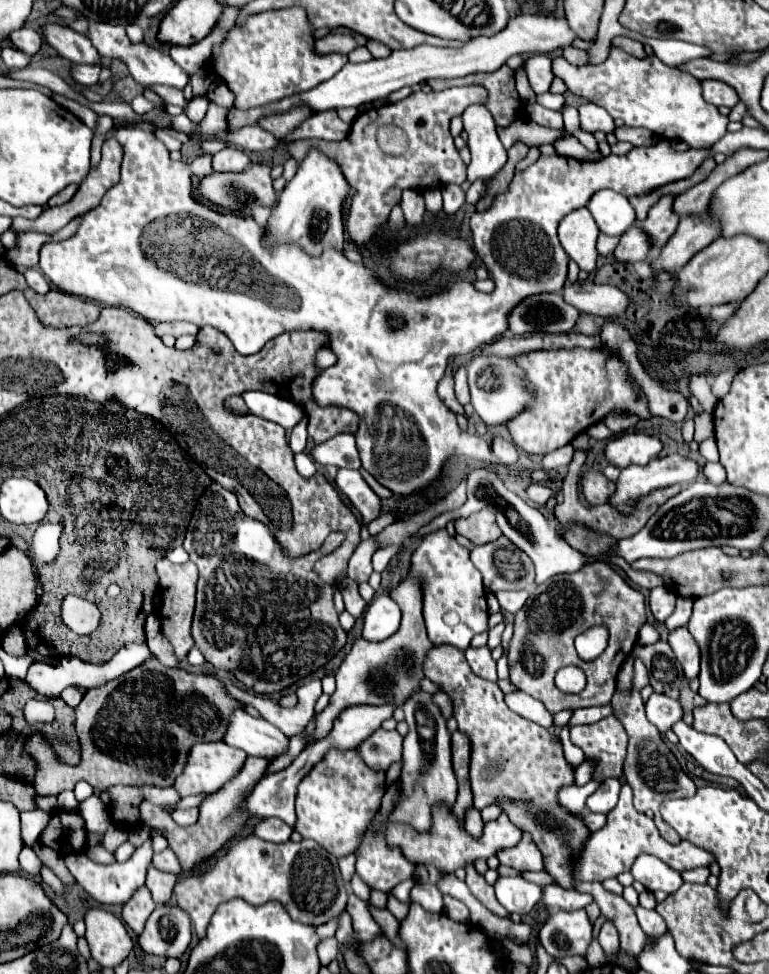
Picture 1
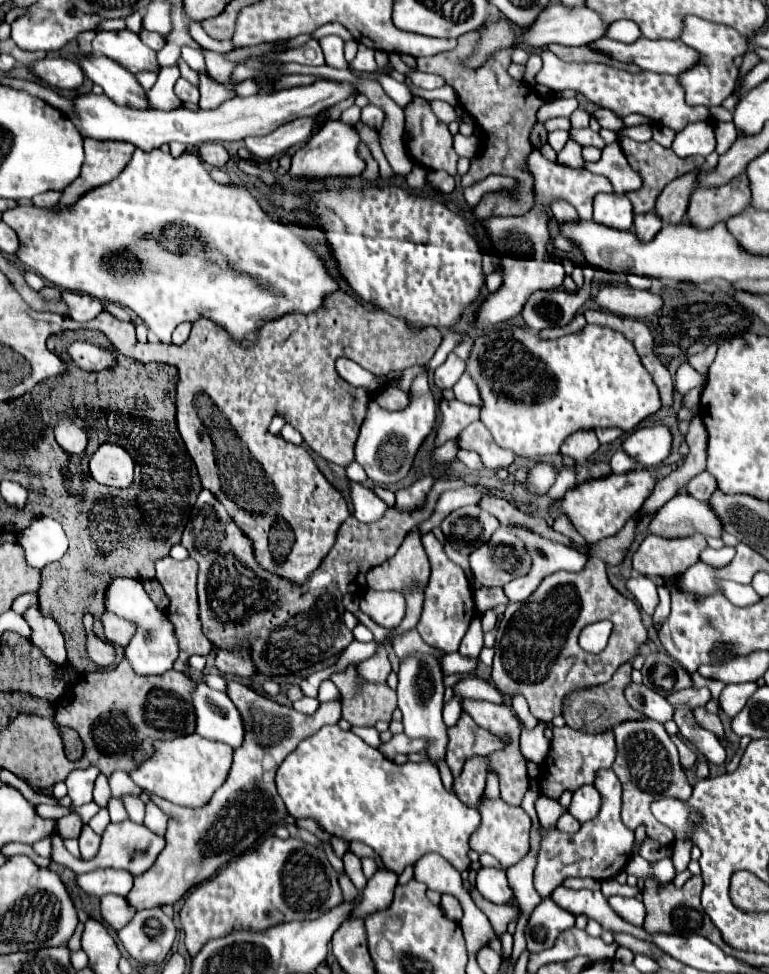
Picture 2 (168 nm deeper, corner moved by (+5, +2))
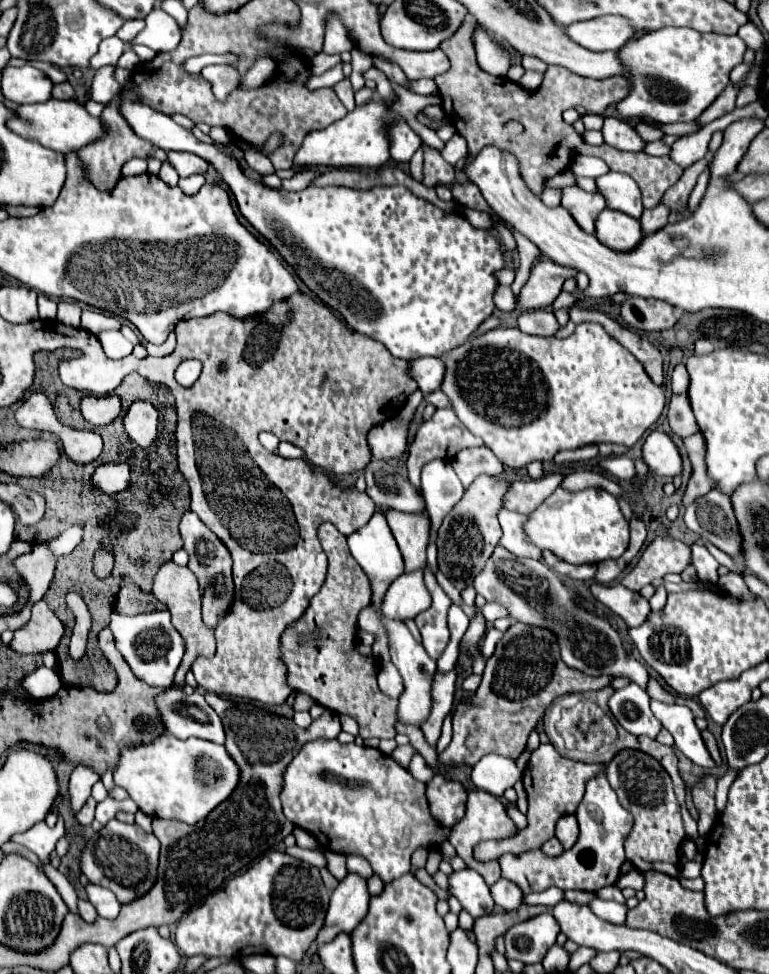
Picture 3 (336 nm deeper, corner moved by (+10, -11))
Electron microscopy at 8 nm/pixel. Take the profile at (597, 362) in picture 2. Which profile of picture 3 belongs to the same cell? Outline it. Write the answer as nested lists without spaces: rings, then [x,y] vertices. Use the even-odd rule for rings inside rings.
[[[593,322],[577,324],[575,332],[569,338],[561,338],[561,340],[555,338],[555,336],[549,336],[549,338],[545,338],[545,336],[531,336],[531,334],[521,332],[519,328],[495,328],[495,330],[489,330],[485,334],[475,334],[463,346],[459,346],[459,348],[455,348],[455,350],[445,354],[445,376],[443,376],[443,382],[441,382],[441,390],[449,398],[451,408],[455,410],[457,418],[461,420],[461,424],[471,434],[483,438],[485,446],[491,448],[495,452],[495,456],[503,464],[507,464],[511,468],[523,468],[523,466],[527,466],[533,460],[539,460],[539,462],[553,460],[553,456],[559,450],[573,450],[573,448],[587,446],[587,444],[611,442],[611,444],[625,444],[625,446],[631,448],[643,436],[643,432],[661,416],[663,404],[665,404],[663,388],[655,386],[651,382],[651,378],[643,370],[641,362],[629,350],[625,350],[613,336],[609,336],[601,324],[593,324]]]

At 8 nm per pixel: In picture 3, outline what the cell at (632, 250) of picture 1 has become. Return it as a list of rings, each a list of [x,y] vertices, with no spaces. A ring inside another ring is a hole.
[[[657,204],[655,208],[647,208],[647,210],[643,210],[643,216],[639,220],[641,228],[645,230],[645,234],[661,230],[661,226],[665,226],[669,222],[669,214],[671,214],[671,210],[665,204]]]

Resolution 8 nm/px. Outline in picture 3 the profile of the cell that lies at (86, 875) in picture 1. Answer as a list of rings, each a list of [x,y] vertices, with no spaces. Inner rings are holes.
[[[89,884],[85,890],[89,896],[89,902],[95,906],[101,918],[115,918],[119,914],[121,904],[117,902],[117,898],[113,898],[111,890],[105,890],[103,886],[93,886],[93,884]]]

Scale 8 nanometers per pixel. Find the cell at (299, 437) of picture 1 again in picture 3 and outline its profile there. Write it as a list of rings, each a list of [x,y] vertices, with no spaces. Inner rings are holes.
[[[281,442],[279,444],[279,454],[285,456],[285,458],[303,458],[305,452],[293,444],[287,444],[287,442]]]

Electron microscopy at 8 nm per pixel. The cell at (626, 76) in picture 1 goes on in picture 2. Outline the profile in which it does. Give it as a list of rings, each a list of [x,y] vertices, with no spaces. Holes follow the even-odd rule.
[[[542,51],[544,67],[540,69],[536,83],[550,87],[552,91],[564,91],[572,89],[582,93],[586,99],[590,99],[594,105],[602,109],[610,109],[614,115],[624,117],[638,113],[646,117],[652,125],[662,125],[672,129],[674,133],[682,131],[690,123],[698,121],[710,121],[710,109],[708,107],[692,107],[684,101],[684,87],[680,85],[678,77],[674,75],[662,75],[654,71],[638,71],[630,73],[612,65],[604,63],[568,63],[556,57],[552,51]]]

